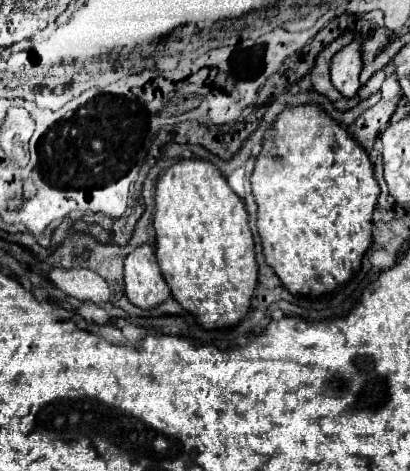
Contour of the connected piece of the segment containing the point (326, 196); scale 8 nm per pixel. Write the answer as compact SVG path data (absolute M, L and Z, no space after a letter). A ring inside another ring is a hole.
M314 104L312 106L296 106L296 110L284 110L280 114L280 118L274 122L272 130L264 138L262 152L256 158L256 168L254 168L250 182L252 182L252 192L254 192L254 198L256 198L256 204L258 204L256 224L258 224L258 232L260 232L260 238L262 238L266 262L274 268L274 272L278 274L278 278L282 280L284 288L288 288L290 294L294 294L294 296L296 294L300 294L300 296L322 296L322 294L334 292L334 288L344 286L360 270L362 258L372 244L372 214L374 214L374 206L376 206L380 188L378 188L378 182L374 178L374 168L372 168L370 158L368 158L368 152L340 124L336 124L322 108L318 108Z

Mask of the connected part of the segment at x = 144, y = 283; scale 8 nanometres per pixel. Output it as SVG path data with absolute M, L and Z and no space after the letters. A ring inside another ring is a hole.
M150 244L138 246L124 260L124 284L128 300L142 310L152 310L170 296L170 288L156 264L156 254Z

